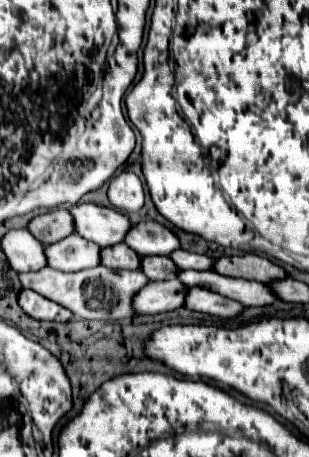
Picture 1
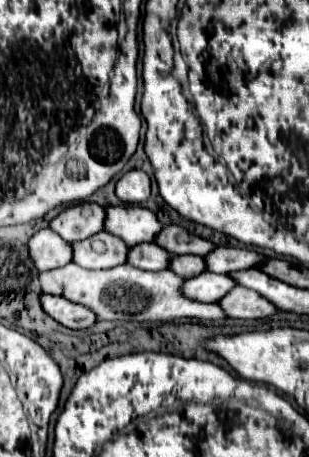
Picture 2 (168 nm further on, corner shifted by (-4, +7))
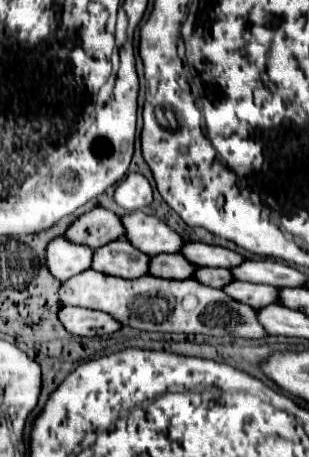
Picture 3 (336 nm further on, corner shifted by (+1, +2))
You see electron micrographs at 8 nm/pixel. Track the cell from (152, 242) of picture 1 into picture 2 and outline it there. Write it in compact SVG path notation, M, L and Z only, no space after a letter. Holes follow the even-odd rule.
M179 225L163 227L163 231L157 235L155 243L165 247L173 255L189 255L191 253L191 255L201 255L201 257L211 253L217 247L213 241L201 239Z

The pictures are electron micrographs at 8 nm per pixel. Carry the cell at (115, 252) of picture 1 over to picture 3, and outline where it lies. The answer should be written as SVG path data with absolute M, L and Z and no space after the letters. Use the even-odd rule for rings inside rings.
M178 252L176 254L156 254L148 262L148 272L160 278L192 278L192 270L196 270L196 266L186 262L184 256Z

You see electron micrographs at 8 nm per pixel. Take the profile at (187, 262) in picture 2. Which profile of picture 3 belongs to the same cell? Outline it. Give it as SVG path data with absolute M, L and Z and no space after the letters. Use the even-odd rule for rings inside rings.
M198 266L196 272L194 272L194 280L202 282L206 286L212 286L212 288L222 288L228 282L232 282L234 278L232 278L230 270L226 270L226 268L204 268L204 266Z

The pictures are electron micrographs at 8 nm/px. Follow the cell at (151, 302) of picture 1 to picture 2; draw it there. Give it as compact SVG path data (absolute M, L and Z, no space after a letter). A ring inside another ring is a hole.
M201 273L193 279L185 281L185 293L195 299L195 301L219 301L221 297L225 297L225 293L229 293L229 289L233 289L237 283L229 277L229 275L217 275L217 273Z

